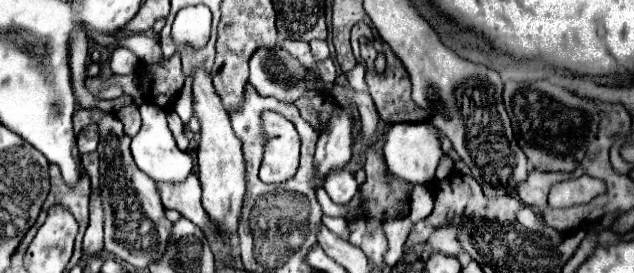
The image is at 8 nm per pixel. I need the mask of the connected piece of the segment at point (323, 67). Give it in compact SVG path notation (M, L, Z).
M328 58L320 64L320 78L328 84L334 84L334 78L336 78L336 68L334 68L334 62Z

